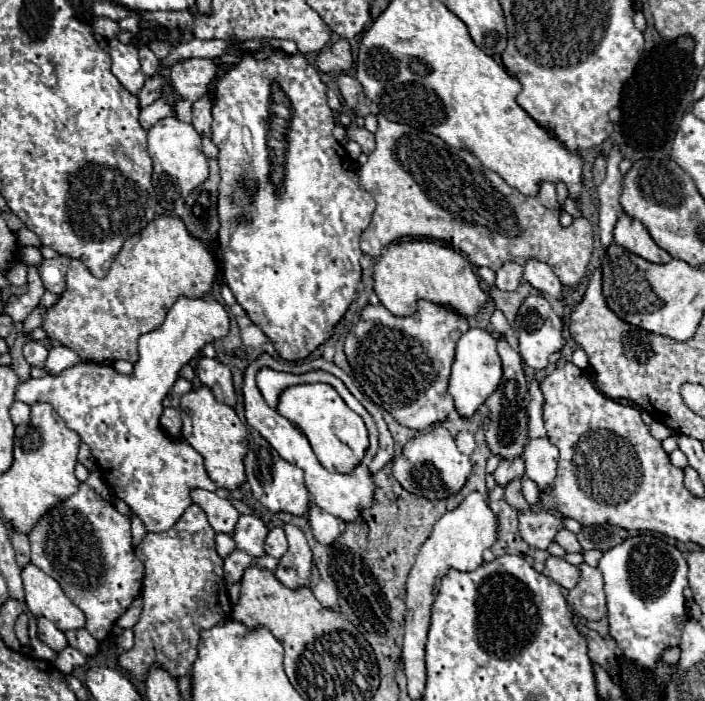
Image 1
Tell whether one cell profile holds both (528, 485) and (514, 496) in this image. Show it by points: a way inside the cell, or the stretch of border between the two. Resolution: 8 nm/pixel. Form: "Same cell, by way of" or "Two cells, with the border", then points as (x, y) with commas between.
Two cells, with the border (521, 478), (522, 493), (524, 494), (526, 501), (531, 506)

